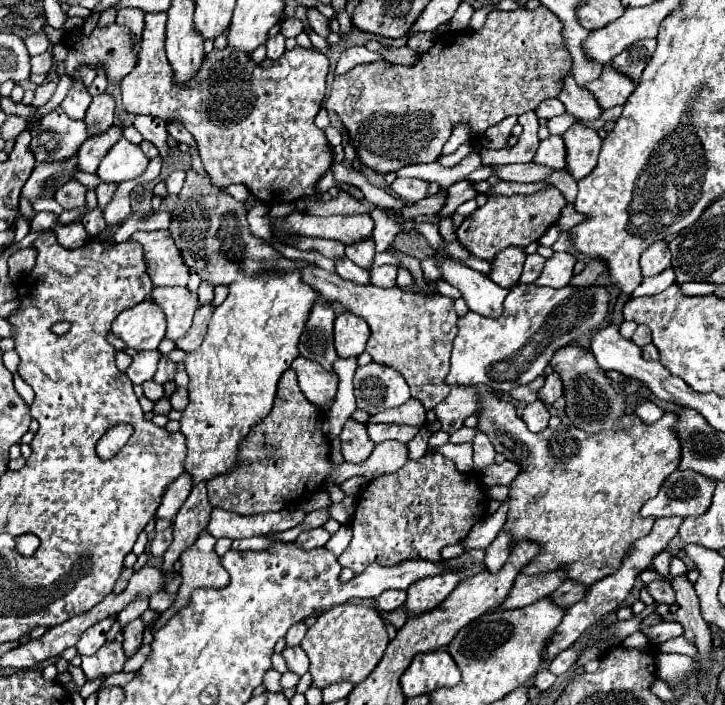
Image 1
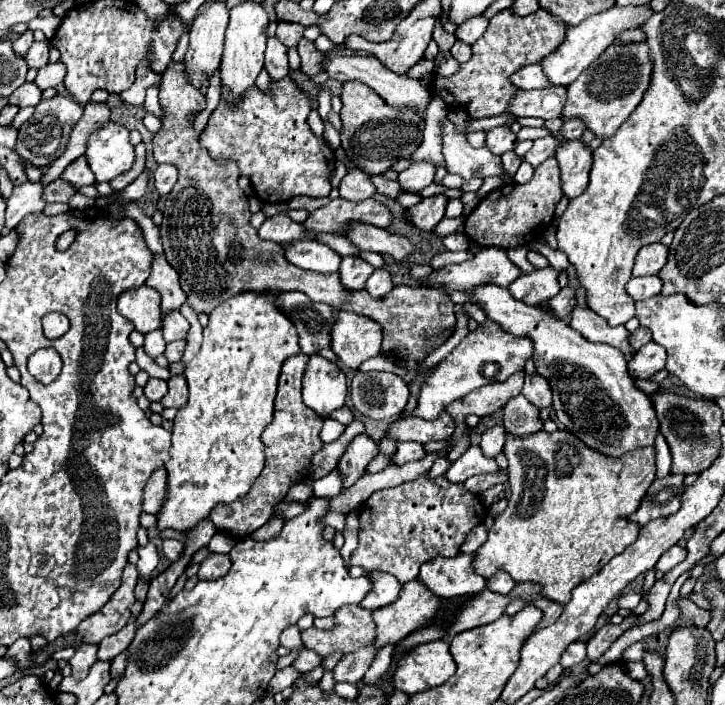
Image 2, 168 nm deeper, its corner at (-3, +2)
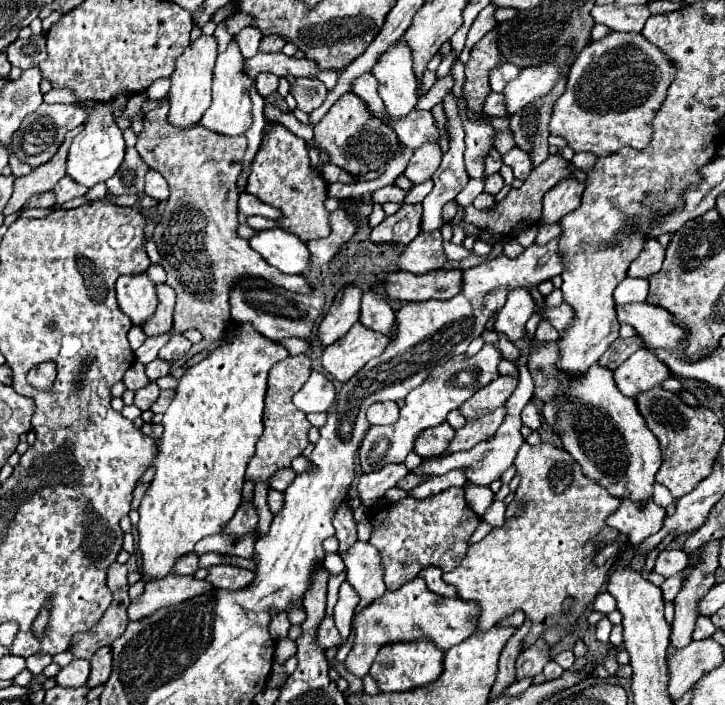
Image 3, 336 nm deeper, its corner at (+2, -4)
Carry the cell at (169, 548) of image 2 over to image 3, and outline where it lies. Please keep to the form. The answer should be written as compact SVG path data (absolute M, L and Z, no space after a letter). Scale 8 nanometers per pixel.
M196 553L182 555L174 565L174 573L178 573L178 575L192 575L196 569L198 569L198 555Z

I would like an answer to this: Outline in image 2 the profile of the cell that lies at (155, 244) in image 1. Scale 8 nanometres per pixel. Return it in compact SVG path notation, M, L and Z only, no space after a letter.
M155 255L147 285L151 285L153 289L157 289L161 293L163 315L167 315L171 311L179 311L187 299L179 285L179 275L175 273L175 269L171 269L165 255Z

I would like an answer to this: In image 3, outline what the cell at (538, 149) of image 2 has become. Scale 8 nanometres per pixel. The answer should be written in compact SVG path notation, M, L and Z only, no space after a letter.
M512 147L504 157L504 163L512 167L514 177L518 179L526 179L532 171L532 163L530 163L530 153L528 151L520 151L520 147Z

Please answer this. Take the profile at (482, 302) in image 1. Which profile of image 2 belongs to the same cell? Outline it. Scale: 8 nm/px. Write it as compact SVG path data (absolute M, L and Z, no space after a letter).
M481 285L473 293L487 319L499 323L511 335L531 339L535 369L549 381L557 421L563 423L569 433L581 439L589 449L615 459L623 457L631 449L655 445L655 409L651 399L635 387L627 373L625 355L619 349L587 341L565 321L551 317L541 307L515 301L503 287Z

